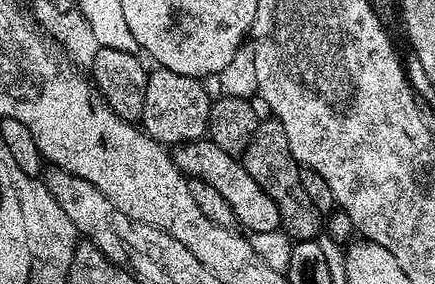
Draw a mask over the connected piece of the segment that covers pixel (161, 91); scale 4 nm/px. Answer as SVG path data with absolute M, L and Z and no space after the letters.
M153 68L146 83L146 107L142 118L144 132L165 147L201 140L208 132L208 112L212 110L212 101L204 85L203 80L178 75L178 71Z

